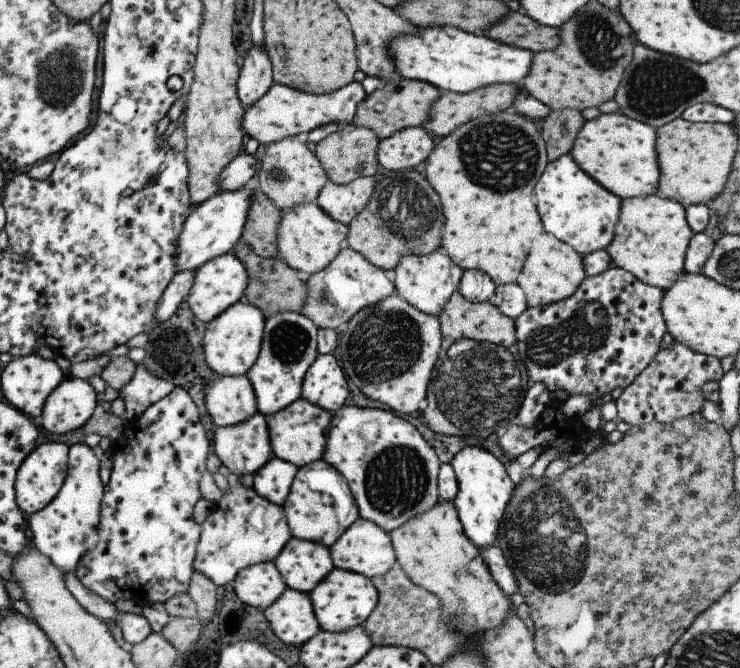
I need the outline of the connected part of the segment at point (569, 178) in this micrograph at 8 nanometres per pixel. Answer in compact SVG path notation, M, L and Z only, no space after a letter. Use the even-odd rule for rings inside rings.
M568 154L546 164L532 192L542 230L569 245L579 256L604 250L611 242L622 199L585 174Z

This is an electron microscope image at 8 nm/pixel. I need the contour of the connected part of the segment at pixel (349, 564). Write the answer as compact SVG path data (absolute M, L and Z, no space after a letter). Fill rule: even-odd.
M357 517L328 549L335 568L359 573L367 578L385 574L396 561L389 535L361 517Z

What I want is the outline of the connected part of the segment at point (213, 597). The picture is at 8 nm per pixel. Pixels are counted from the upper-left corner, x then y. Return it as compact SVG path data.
M193 571L190 574L186 593L195 605L195 618L201 624L207 624L207 620L211 620L211 616L215 616L220 590L202 574Z

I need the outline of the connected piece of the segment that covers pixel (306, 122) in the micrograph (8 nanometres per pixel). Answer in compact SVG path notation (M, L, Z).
M356 81L322 95L304 93L279 83L271 83L259 100L244 109L240 125L244 134L249 138L255 138L258 144L271 144L291 135L302 137L310 130L328 125L330 122L337 126L350 123L357 103L366 95L361 83Z

